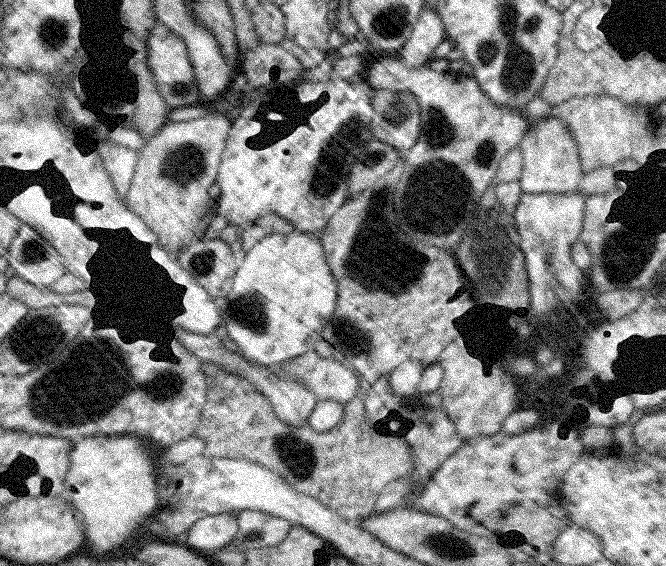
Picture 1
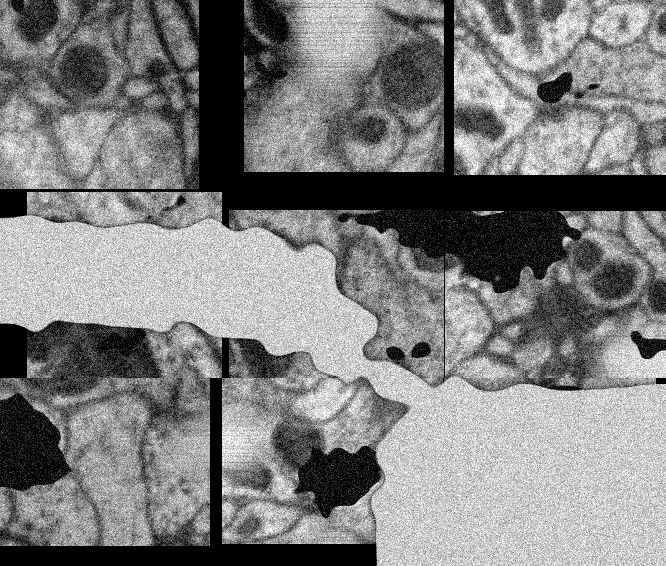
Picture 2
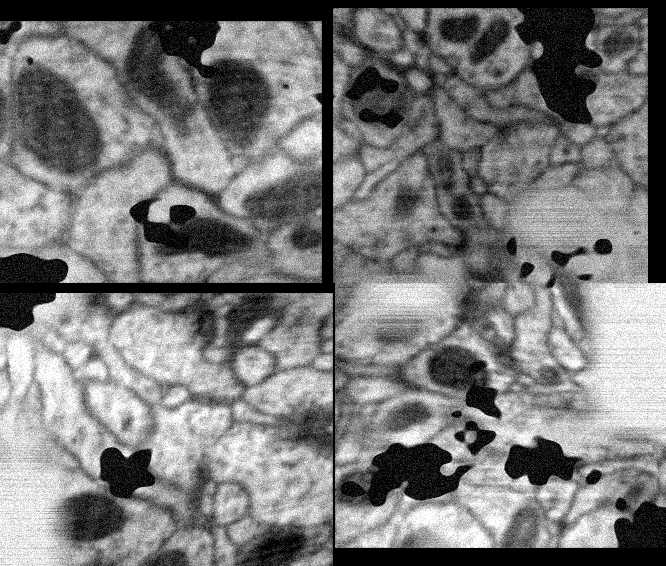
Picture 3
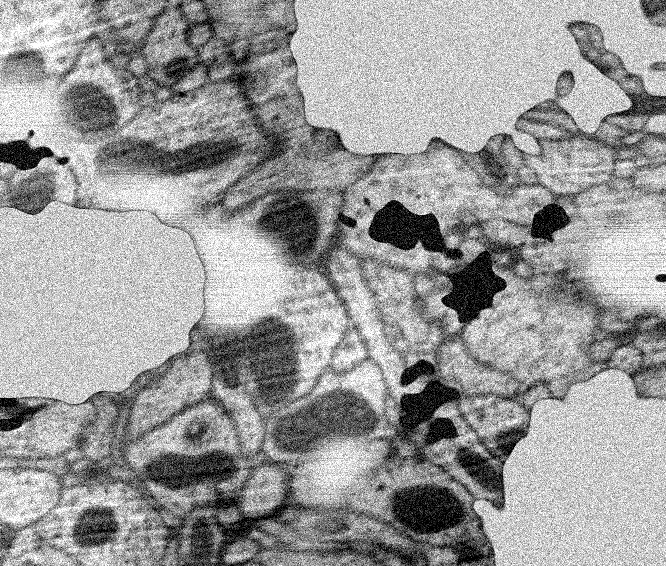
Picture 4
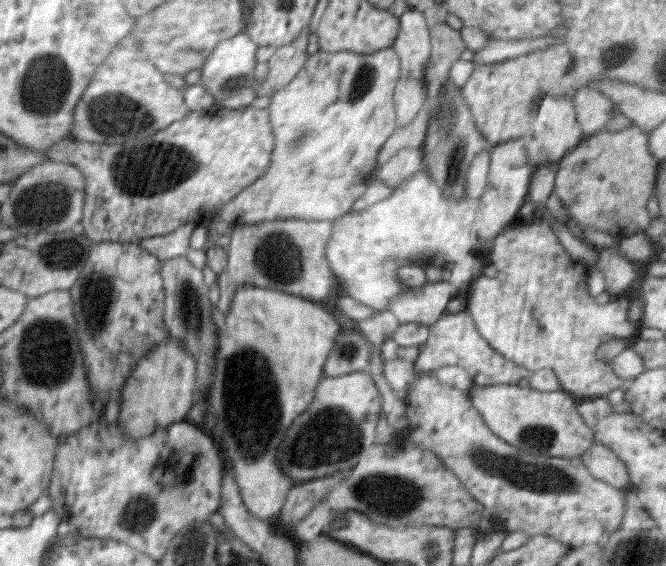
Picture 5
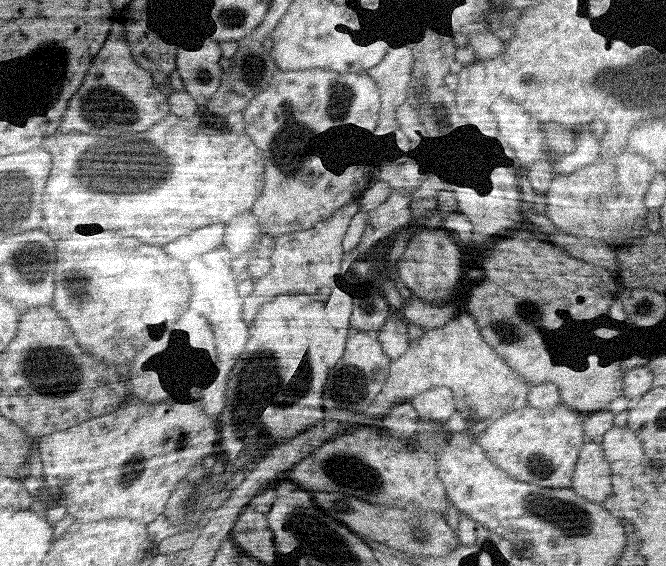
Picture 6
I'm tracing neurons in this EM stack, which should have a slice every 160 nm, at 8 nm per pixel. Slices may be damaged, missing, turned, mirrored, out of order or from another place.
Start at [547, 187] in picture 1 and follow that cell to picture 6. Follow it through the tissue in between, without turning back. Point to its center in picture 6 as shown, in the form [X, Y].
[525, 136]

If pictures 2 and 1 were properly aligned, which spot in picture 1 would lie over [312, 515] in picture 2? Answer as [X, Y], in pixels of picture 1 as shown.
[318, 529]

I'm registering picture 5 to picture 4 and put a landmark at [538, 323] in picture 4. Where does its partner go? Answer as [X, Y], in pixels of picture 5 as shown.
[531, 322]

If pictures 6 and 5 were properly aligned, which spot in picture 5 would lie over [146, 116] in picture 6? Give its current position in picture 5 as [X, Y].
[165, 122]

